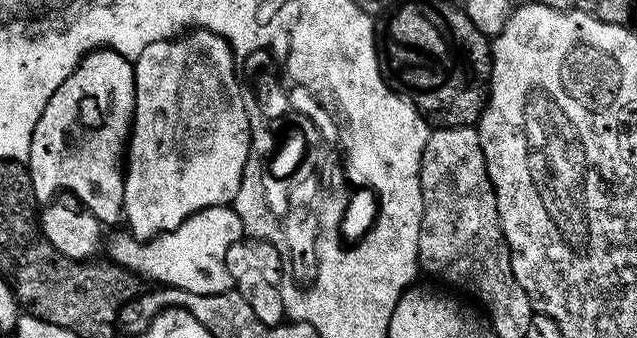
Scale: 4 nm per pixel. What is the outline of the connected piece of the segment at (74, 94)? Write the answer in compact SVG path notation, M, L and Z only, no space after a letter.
M105 47L87 53L76 68L56 87L52 99L44 107L32 135L32 147L28 168L34 199L38 203L50 203L61 189L67 189L79 197L77 200L103 226L123 220L124 214L124 150L134 120L134 67L127 58L114 49Z

